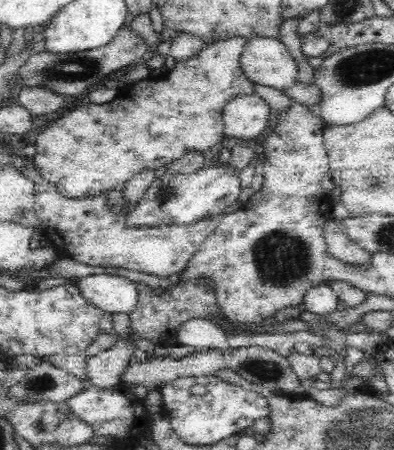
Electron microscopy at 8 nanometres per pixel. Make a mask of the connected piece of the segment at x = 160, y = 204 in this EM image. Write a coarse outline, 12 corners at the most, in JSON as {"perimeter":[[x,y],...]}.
{"perimeter":[[227,164],[167,171],[129,209],[127,228],[192,225],[242,191]]}

